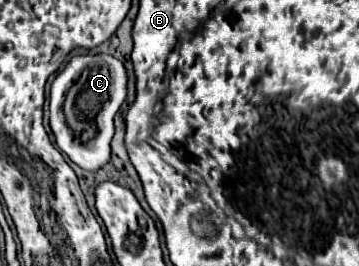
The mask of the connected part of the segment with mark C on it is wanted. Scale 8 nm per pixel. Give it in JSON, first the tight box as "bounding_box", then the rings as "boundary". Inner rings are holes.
{"bounding_box":[49,54,125,172],"boundary":[[[108,54],[71,58],[65,70],[61,70],[51,84],[49,126],[55,144],[83,170],[97,172],[111,156],[109,142],[113,138],[113,116],[125,100],[125,84],[124,65]]]}

